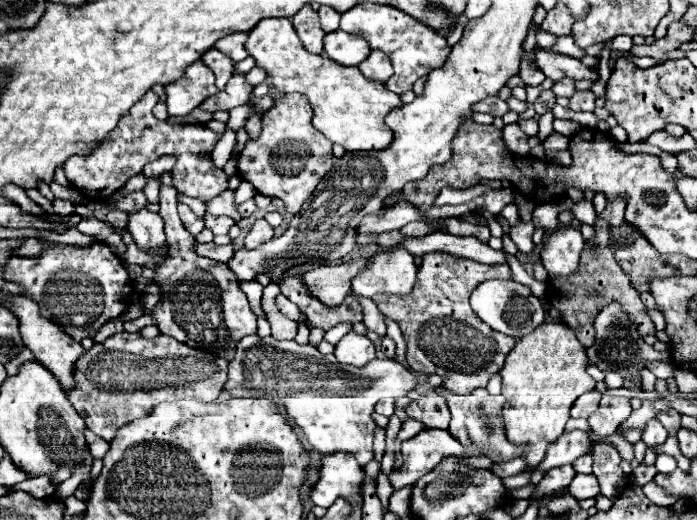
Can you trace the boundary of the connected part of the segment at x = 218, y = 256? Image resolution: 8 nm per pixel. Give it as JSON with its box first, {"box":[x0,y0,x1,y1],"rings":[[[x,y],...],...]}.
{"box":[198,242,234,264],"rings":[[[214,242],[210,244],[198,244],[198,254],[202,256],[208,256],[216,262],[222,262],[222,264],[228,264],[234,256],[234,246],[216,246]]]}

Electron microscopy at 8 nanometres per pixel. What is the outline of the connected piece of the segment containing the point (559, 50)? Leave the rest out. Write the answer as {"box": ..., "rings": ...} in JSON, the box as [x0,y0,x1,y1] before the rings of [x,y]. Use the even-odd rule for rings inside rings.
{"box":[548,36,586,60],"rings":[[[562,36],[562,38],[558,38],[558,40],[554,42],[554,46],[548,48],[548,52],[572,56],[572,58],[578,58],[578,60],[586,56],[586,52],[584,52],[580,46],[576,46],[576,42],[572,40],[572,36]]]}

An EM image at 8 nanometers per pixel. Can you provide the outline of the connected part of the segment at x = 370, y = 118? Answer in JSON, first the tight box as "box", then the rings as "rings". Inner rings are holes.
{"box":[246,18,402,152],"rings":[[[290,18],[260,20],[248,34],[246,48],[256,64],[268,72],[270,80],[274,80],[278,92],[300,92],[308,96],[314,110],[314,128],[330,142],[340,144],[346,152],[386,150],[390,146],[394,134],[384,118],[394,108],[402,106],[400,96],[384,88],[382,82],[364,78],[358,68],[342,66],[330,58],[322,58],[322,54],[304,50]]]}

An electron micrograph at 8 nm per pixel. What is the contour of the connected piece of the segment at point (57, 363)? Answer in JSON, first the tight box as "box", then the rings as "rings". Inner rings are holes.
{"box":[2,294,84,392],"rings":[[[2,294],[4,298],[8,298],[10,302],[4,304],[6,308],[10,308],[18,318],[20,318],[20,332],[22,332],[22,338],[24,338],[24,344],[34,352],[34,358],[38,362],[42,362],[62,384],[62,388],[66,392],[70,392],[74,386],[76,386],[76,380],[74,380],[74,370],[76,370],[76,362],[84,356],[84,348],[80,342],[72,340],[68,334],[64,334],[56,324],[52,324],[52,320],[44,318],[40,312],[38,312],[38,304],[32,302],[30,298],[26,296],[8,296],[8,294]]]}

